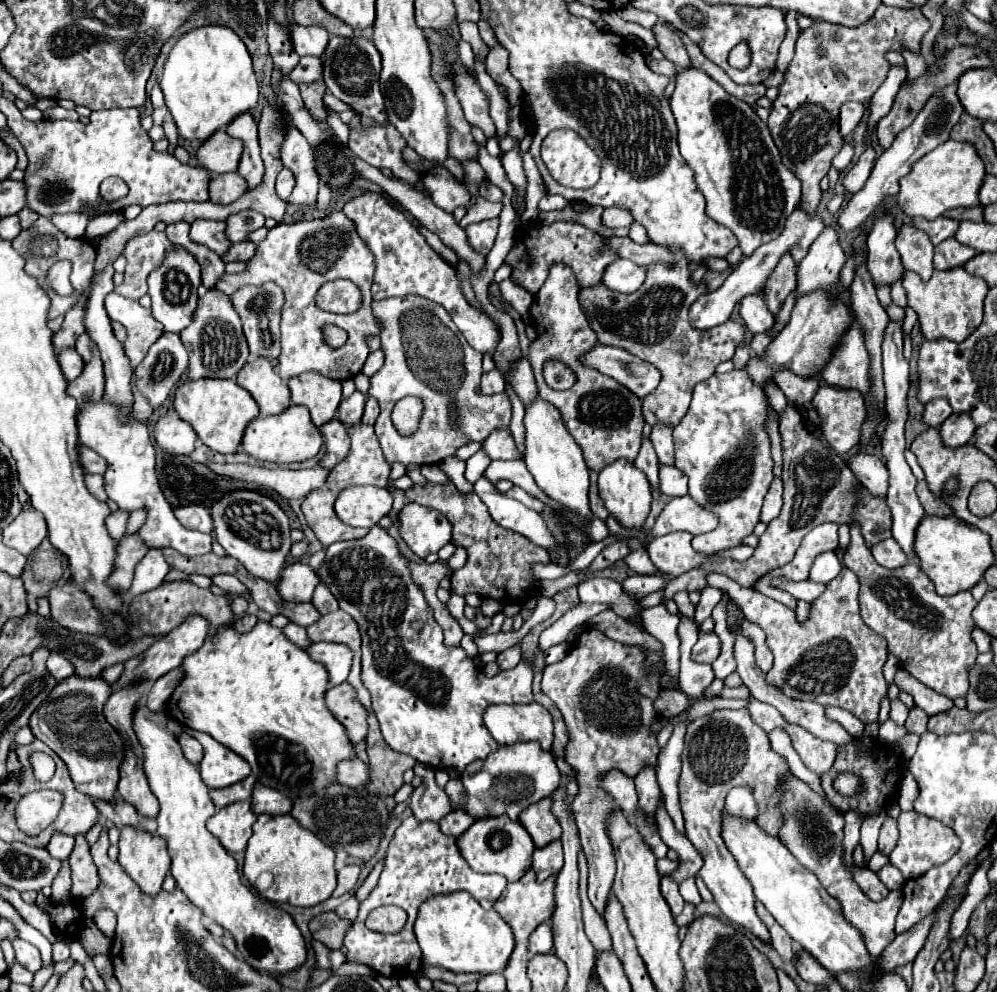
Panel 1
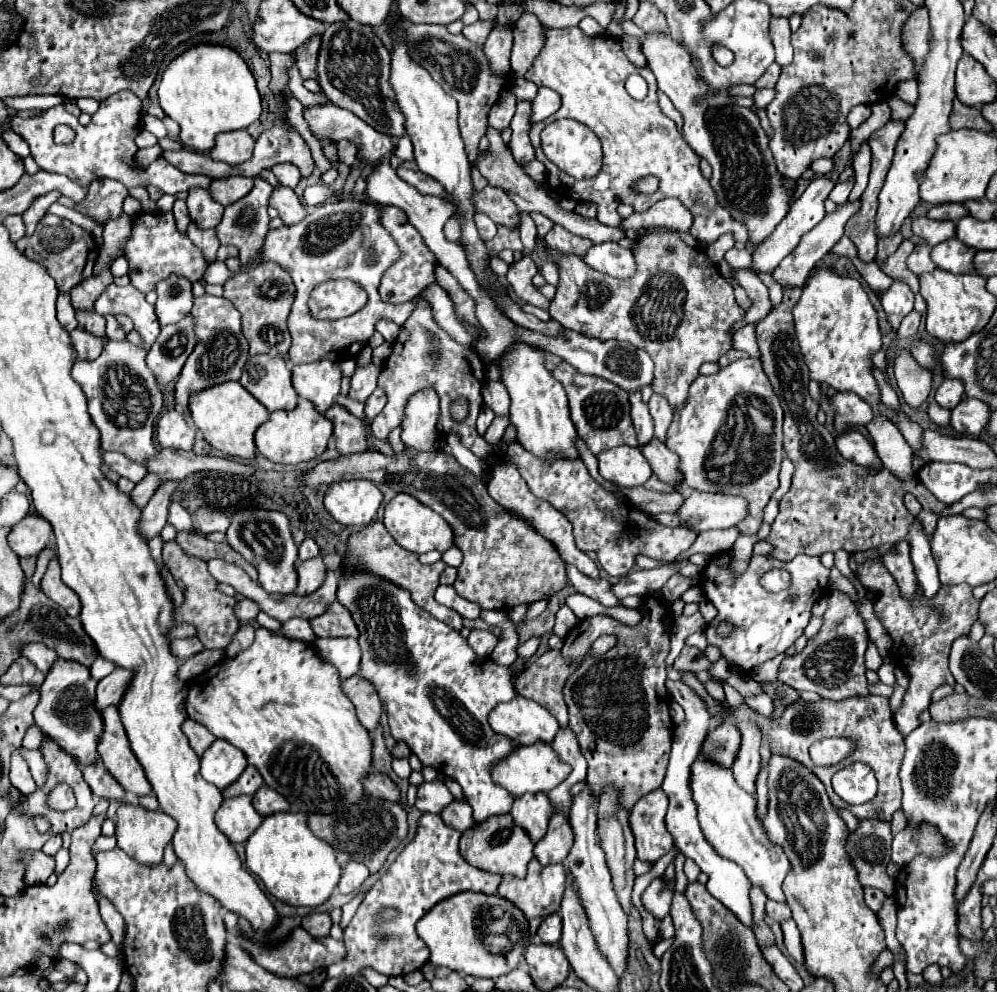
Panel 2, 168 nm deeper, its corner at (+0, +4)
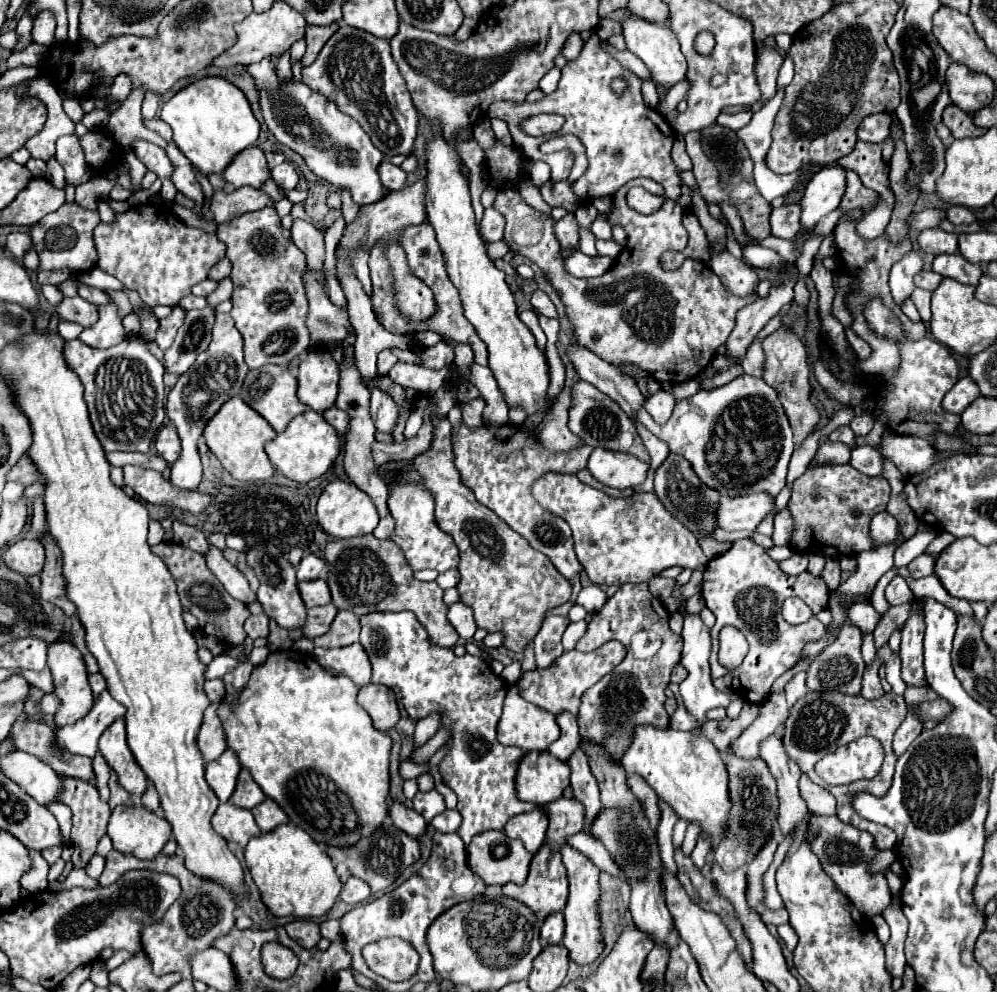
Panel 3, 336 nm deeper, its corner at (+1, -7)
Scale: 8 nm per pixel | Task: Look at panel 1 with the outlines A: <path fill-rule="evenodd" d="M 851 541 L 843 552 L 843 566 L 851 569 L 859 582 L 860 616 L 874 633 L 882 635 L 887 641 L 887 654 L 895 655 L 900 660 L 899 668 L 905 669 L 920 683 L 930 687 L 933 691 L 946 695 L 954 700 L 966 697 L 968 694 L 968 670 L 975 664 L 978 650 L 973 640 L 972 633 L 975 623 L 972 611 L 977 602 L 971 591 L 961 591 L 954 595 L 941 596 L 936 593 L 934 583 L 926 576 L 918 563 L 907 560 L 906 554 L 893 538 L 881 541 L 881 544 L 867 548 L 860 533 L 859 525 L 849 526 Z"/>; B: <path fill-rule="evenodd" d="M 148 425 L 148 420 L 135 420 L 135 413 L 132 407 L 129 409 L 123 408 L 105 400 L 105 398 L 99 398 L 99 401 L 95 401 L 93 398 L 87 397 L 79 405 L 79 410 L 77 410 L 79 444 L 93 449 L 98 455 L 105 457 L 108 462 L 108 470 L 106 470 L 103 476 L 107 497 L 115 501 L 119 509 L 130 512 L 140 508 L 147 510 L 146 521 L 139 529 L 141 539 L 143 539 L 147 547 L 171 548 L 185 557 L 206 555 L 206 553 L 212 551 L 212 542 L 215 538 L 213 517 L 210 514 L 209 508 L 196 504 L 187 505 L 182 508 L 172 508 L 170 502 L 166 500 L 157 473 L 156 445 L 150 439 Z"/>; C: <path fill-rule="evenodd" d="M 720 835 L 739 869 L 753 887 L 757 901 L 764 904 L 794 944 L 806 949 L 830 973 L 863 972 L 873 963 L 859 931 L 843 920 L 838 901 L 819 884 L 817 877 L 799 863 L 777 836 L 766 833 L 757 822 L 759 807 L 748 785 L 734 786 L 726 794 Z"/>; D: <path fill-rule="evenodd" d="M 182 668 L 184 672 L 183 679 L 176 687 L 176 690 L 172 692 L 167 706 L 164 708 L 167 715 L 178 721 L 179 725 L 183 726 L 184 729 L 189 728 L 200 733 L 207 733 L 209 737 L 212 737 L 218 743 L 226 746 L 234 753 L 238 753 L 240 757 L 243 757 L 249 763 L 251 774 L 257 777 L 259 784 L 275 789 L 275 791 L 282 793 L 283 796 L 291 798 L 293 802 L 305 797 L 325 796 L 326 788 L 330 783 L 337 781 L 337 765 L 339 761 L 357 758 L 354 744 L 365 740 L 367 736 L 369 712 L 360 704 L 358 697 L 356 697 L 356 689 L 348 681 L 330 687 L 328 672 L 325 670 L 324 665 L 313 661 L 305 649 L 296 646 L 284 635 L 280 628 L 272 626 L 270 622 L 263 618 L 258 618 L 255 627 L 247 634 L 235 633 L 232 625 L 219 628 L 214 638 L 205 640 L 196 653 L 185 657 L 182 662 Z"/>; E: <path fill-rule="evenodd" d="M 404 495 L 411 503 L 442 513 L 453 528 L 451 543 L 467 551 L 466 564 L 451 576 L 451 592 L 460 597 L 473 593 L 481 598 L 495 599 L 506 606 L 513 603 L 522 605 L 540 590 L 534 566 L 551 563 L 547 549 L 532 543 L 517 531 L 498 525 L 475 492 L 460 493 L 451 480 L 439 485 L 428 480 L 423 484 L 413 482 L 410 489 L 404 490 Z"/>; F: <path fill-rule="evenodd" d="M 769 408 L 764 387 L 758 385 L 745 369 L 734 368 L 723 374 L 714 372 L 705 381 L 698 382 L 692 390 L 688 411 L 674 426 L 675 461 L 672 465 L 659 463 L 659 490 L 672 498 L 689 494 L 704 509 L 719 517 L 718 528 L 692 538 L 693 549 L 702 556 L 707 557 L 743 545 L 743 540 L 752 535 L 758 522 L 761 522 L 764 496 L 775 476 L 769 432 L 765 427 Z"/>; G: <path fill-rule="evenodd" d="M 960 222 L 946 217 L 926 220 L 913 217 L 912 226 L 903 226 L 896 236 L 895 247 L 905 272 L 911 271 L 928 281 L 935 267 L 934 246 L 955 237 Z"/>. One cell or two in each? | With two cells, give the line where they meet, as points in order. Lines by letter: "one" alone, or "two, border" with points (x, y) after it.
A: two, border (871, 548), (870, 551), (874, 559), (879, 564), (888, 568), (900, 567), (908, 561)
B: two, border (175, 508), (173, 511), (175, 516), (185, 526), (205, 532), (213, 538)
C: two, border (724, 812), (742, 817), (756, 818)
D: two, border (329, 686), (324, 696), (325, 704), (343, 725), (347, 732), (347, 737), (353, 744)
E: one
F: two, border (673, 465), (686, 476), (688, 493)
G: two, border (912, 226), (921, 229), (933, 246)

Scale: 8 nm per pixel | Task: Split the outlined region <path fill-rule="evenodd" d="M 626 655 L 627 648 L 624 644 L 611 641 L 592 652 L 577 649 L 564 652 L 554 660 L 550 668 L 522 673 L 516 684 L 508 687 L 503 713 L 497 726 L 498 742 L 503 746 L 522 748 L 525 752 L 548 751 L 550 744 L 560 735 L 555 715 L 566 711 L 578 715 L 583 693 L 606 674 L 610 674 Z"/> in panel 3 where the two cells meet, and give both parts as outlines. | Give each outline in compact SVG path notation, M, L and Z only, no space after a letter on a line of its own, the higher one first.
M617 641L605 643L602 648L592 652L581 652L574 649L571 652L564 652L562 656L554 660L550 668L522 673L516 686L522 698L553 715L560 715L560 712L566 711L578 715L583 693L594 686L598 680L602 680L606 674L610 674L616 666L621 664L626 655L627 648Z
M516 684L508 687L504 700L504 708L497 726L497 740L503 746L522 748L525 752L532 750L548 751L551 743L560 735L560 728L555 721L555 715L522 698Z

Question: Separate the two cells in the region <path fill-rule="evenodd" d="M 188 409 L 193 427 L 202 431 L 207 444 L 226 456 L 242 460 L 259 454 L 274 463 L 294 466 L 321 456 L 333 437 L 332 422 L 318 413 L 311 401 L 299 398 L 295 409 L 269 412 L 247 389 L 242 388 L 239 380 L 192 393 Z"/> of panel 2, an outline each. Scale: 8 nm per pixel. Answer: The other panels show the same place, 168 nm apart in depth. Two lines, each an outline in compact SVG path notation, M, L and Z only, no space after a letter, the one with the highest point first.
M239 380L212 385L190 395L189 413L196 430L202 431L203 440L226 456L254 458L257 455L255 445L255 431L265 423L271 412L255 400L247 389L243 389Z
M299 398L295 409L271 412L269 419L255 431L257 454L274 463L295 465L321 456L333 437L332 422L318 413L311 401Z

